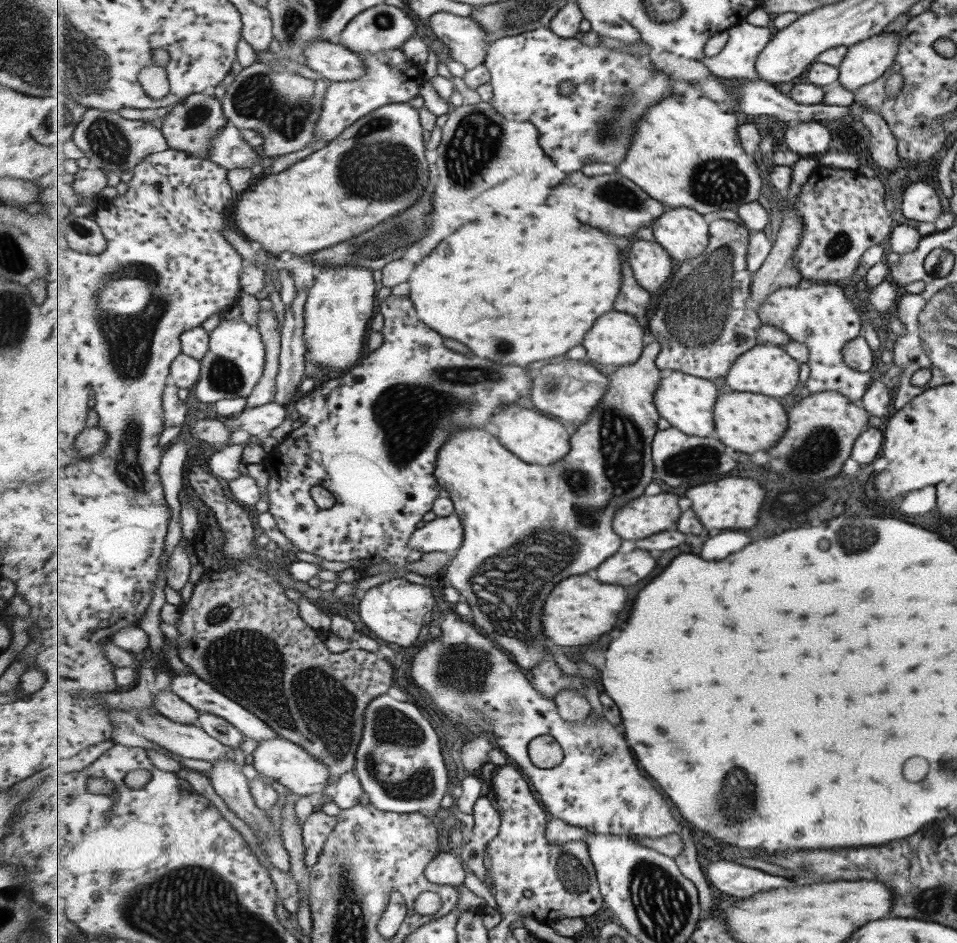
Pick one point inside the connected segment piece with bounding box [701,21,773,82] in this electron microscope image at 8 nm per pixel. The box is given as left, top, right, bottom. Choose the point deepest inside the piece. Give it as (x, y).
(738, 60)

